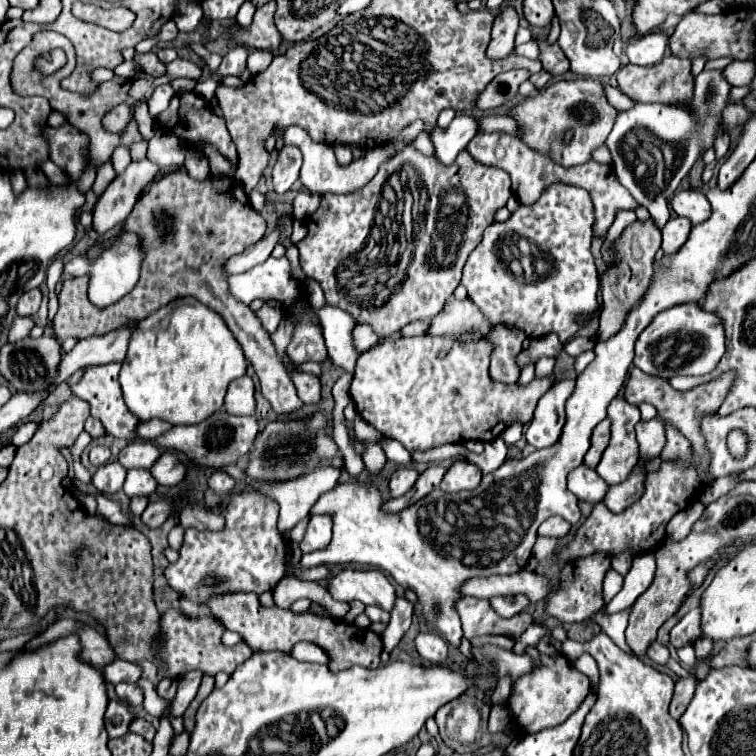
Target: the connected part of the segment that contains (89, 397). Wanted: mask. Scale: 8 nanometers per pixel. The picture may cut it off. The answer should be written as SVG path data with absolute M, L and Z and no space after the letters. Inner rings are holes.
M120 362L88 366L82 380L78 384L72 384L72 392L90 404L92 416L104 424L106 432L110 432L116 438L126 438L126 440L130 438L132 440L134 438L134 426L138 424L138 418L128 410L128 406L122 400L118 372L120 372Z

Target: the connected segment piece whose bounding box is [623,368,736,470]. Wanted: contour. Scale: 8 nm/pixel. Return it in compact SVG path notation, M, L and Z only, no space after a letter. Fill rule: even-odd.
M632 368L630 370L630 376L624 385L623 397L626 402L638 406L640 402L648 402L652 406L656 406L658 410L658 416L670 424L674 424L692 444L692 448L700 454L702 462L700 462L700 470L706 470L706 464L708 464L708 454L704 450L704 438L700 434L700 420L704 418L704 414L710 414L710 412L716 412L720 408L720 404L724 402L730 386L732 386L732 380L736 380L736 370L728 370L724 372L722 376L718 376L716 380L710 380L706 384L700 384L692 390L674 390L668 382L668 378L660 378L660 376L650 376L650 374L644 374L642 370L638 368Z

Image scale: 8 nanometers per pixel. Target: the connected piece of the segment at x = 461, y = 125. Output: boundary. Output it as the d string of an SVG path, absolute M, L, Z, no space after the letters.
M456 116L445 129L436 126L430 134L430 140L436 148L434 156L446 166L452 164L458 152L464 150L466 144L476 136L476 132L478 132L478 122L472 116Z

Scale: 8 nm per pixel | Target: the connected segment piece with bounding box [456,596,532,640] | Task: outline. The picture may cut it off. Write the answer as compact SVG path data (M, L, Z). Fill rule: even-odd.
M462 598L456 604L456 610L460 614L462 620L462 630L464 630L464 638L474 638L474 636L508 636L512 640L518 640L518 636L522 634L522 630L528 628L528 624L532 622L532 616L526 612L520 612L512 618L500 618L488 600L480 600L480 598Z

